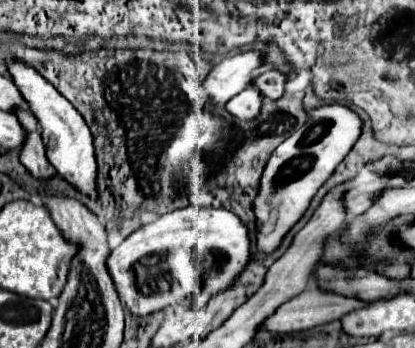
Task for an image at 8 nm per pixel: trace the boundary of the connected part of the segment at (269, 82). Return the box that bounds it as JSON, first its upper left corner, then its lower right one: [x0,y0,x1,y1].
[254,69,286,99]

